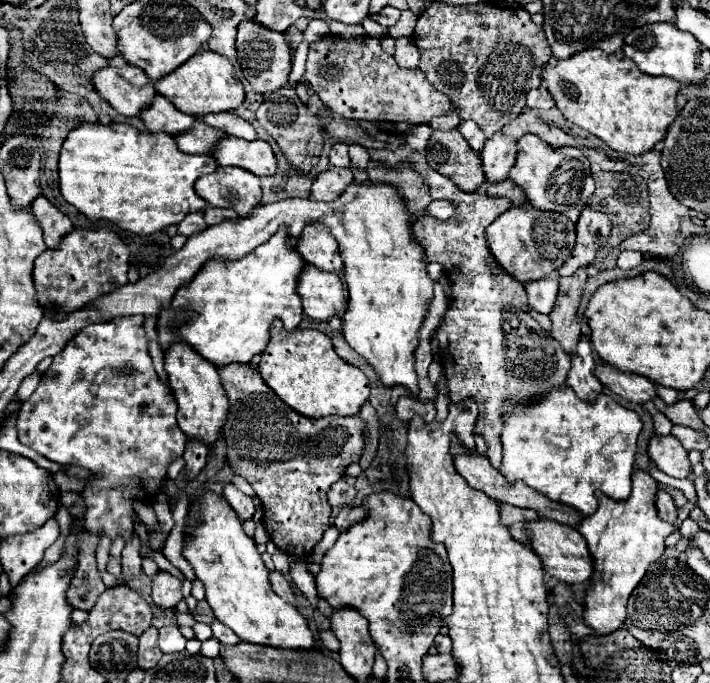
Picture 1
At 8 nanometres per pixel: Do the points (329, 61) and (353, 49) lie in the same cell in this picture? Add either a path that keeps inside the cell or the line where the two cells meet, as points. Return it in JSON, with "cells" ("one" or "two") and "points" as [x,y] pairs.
{"cells":"one","points":[[341,53]]}

